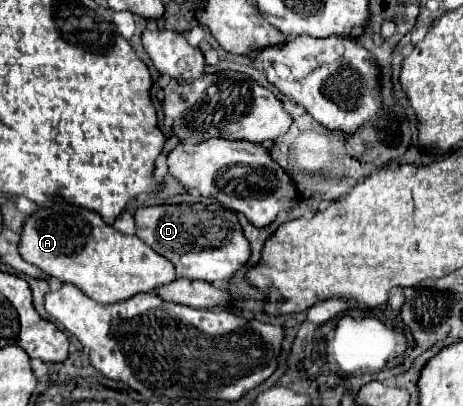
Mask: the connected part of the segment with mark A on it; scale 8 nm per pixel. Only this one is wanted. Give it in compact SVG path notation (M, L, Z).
M56 201L54 207L40 207L36 213L32 213L26 219L20 233L20 255L28 263L46 271L48 275L58 277L60 281L66 281L66 283L74 283L80 291L84 291L84 295L100 303L126 301L138 293L150 293L162 285L176 281L174 263L158 255L152 247L148 247L136 235L122 235L114 227L106 225L100 215L94 215L92 211L86 211L86 209L70 207L70 203L62 203L62 201Z

